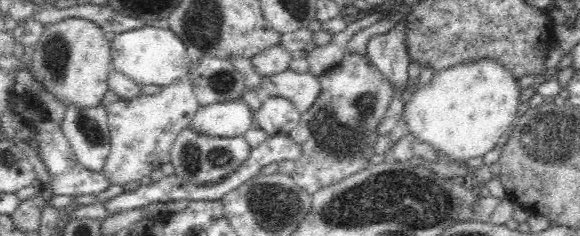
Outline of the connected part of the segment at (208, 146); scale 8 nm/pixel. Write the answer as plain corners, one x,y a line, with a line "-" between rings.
189,124
176,135
169,150
169,162
173,165
174,173
178,177
190,183
212,183
212,181
220,181
228,173
236,171
242,165
242,161
246,161
251,149
243,135
216,137
215,135
198,133

